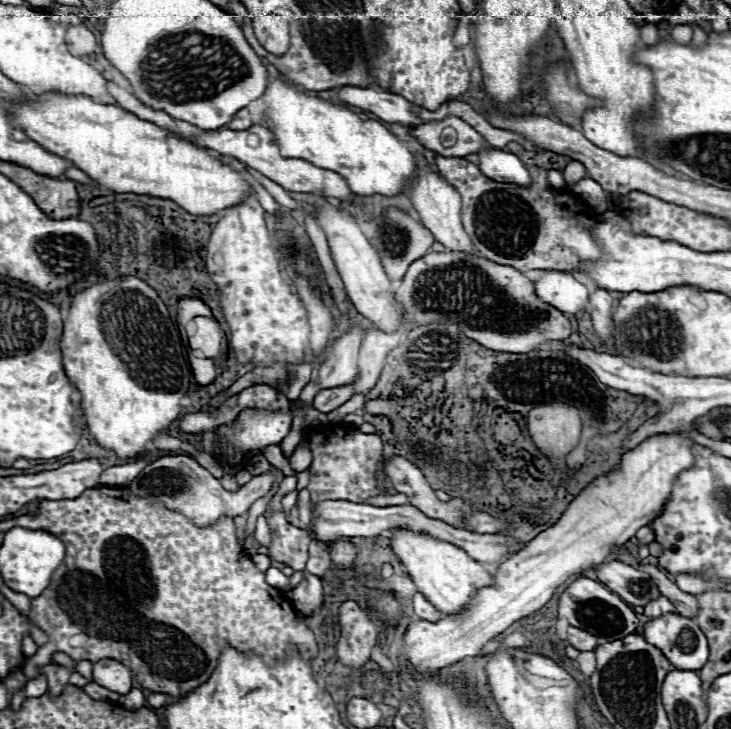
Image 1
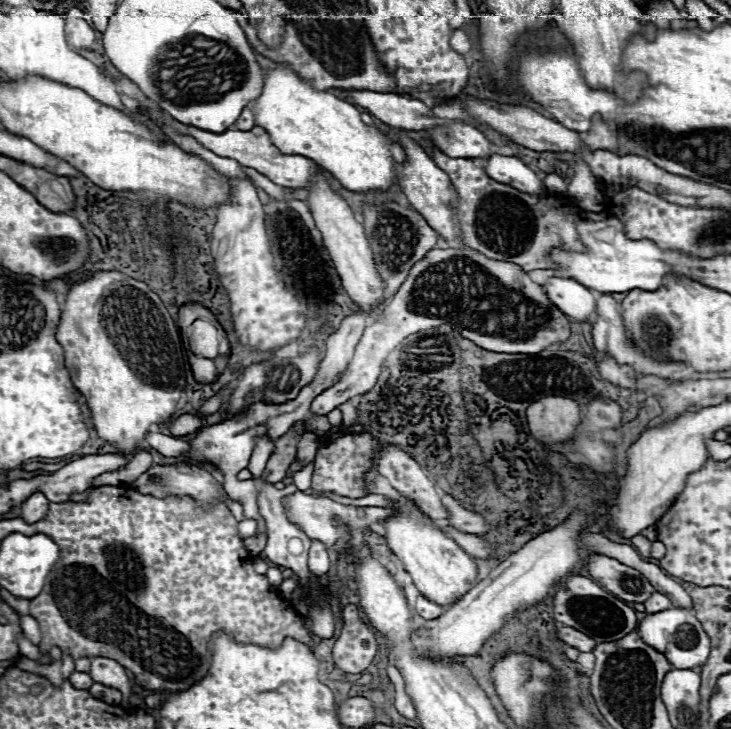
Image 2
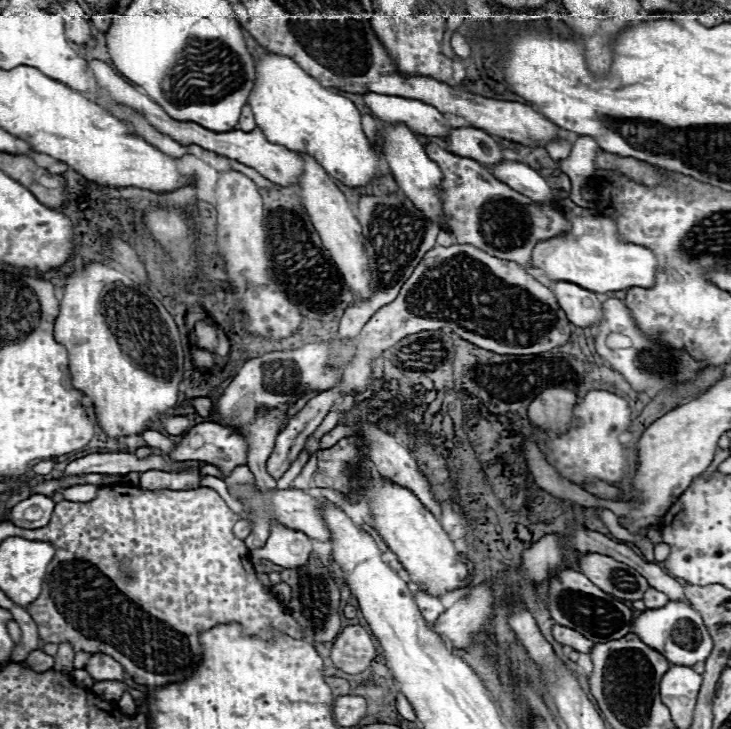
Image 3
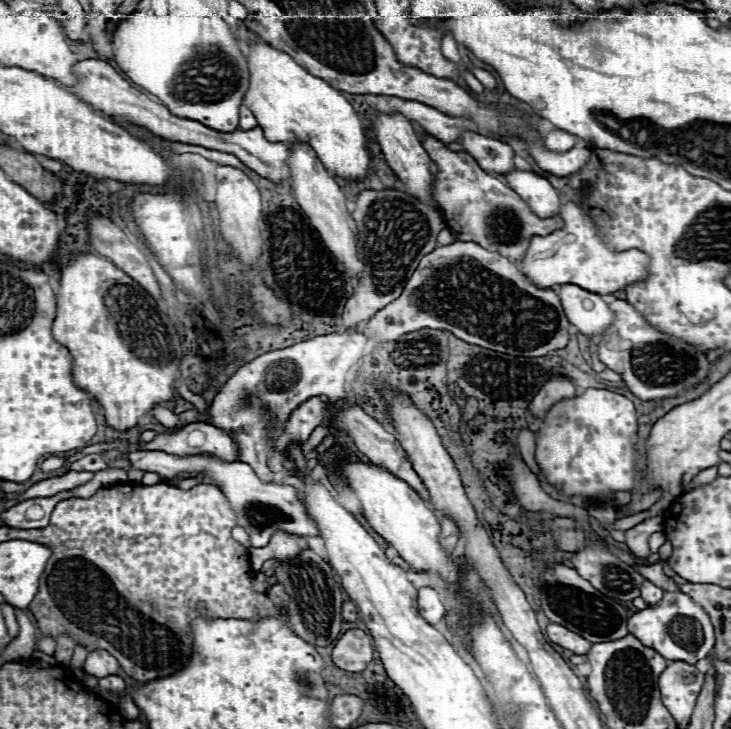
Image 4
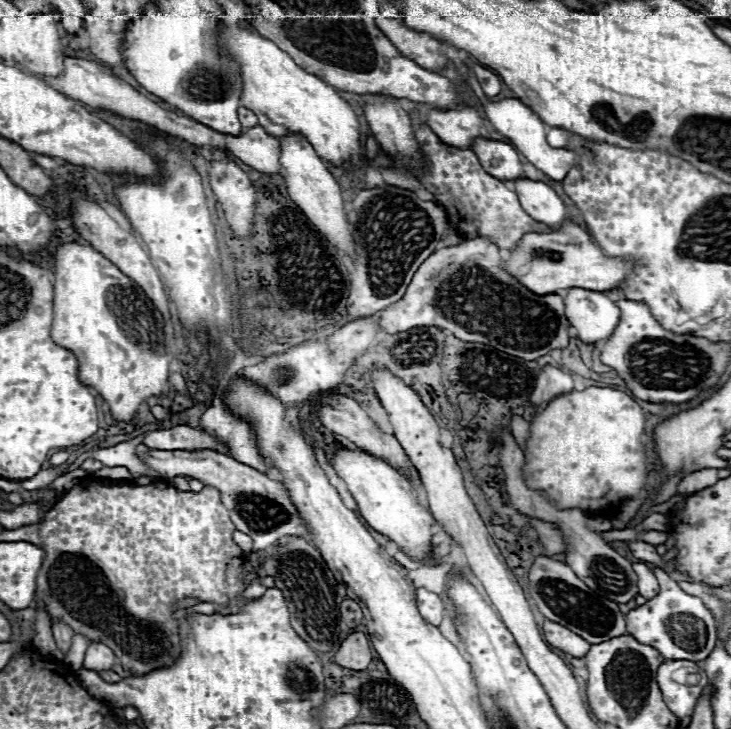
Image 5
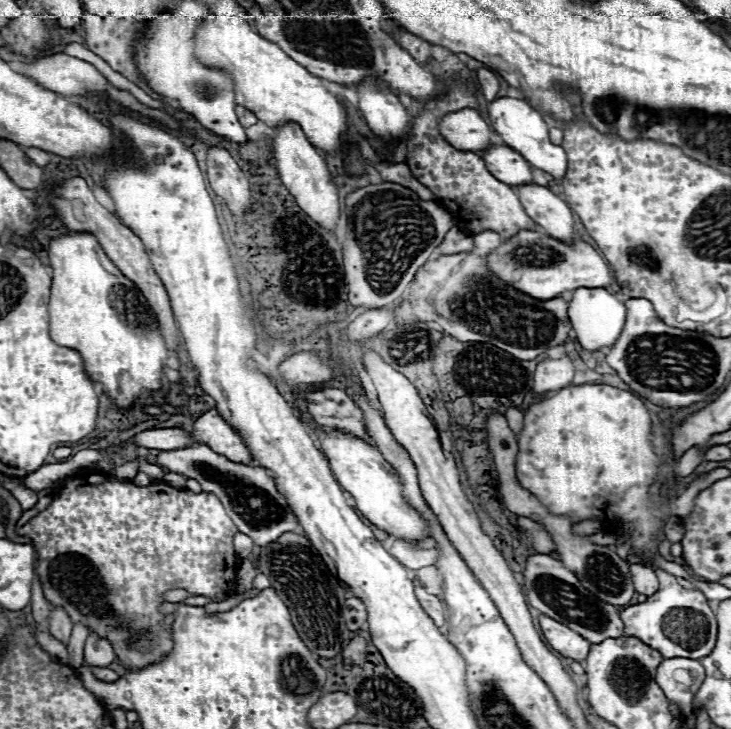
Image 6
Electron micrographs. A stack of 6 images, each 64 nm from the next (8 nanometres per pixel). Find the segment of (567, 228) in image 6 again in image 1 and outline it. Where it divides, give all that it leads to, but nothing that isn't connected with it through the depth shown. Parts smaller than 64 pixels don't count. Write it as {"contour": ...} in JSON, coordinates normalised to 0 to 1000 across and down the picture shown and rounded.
{"contour":[[[659,206],[654,211],[657,233],[662,241],[670,241],[681,250],[728,255],[728,244],[722,230],[698,209],[689,206]]]}

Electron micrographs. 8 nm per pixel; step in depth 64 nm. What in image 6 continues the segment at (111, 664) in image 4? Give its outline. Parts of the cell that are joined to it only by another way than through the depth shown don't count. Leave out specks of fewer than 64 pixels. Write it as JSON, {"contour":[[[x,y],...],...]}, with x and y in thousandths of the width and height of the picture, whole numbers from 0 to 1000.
{"contour":[[[129,867],[120,870],[118,878],[118,889],[115,889],[115,905],[123,914],[148,914],[150,908],[156,908],[159,897],[150,886],[148,878],[140,878],[137,872],[129,872]]]}

